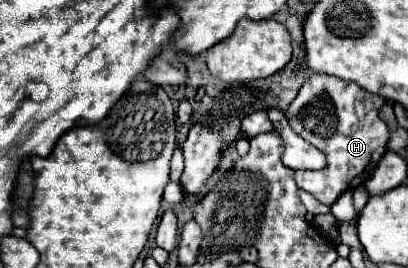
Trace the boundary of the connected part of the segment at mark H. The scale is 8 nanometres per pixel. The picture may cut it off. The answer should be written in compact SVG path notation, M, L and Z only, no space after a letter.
M313 74L299 90L299 96L287 108L291 128L309 144L327 154L327 164L321 170L298 170L294 180L299 188L331 206L343 192L361 186L373 176L381 156L387 152L389 128L379 120L379 110L385 104L381 96L369 94L355 82L345 82L327 74Z

